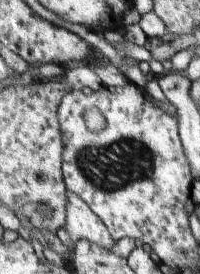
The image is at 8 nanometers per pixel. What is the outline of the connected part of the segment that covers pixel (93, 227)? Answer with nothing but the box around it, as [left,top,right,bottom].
[64,193,115,250]

